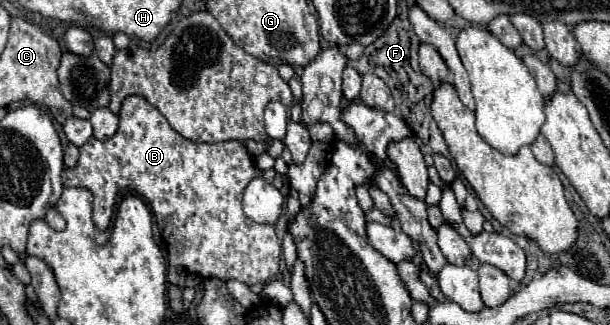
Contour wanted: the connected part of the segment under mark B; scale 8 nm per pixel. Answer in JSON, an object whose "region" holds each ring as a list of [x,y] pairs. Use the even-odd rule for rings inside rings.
{"region":[[[129,96],[121,106],[119,128],[115,136],[107,140],[89,138],[89,142],[85,142],[79,150],[81,158],[77,166],[63,170],[63,186],[85,186],[93,192],[93,222],[97,230],[107,230],[111,226],[117,200],[123,196],[123,192],[133,192],[145,198],[145,202],[149,202],[153,210],[161,236],[167,242],[167,278],[171,284],[177,284],[179,270],[185,270],[187,274],[197,274],[201,278],[219,278],[223,282],[235,278],[245,282],[247,286],[265,284],[267,280],[273,280],[279,272],[281,244],[273,226],[255,224],[243,214],[241,194],[253,178],[261,176],[255,158],[249,154],[243,142],[229,140],[219,144],[205,144],[187,140],[181,134],[177,134],[169,126],[167,118],[145,98]]]}

